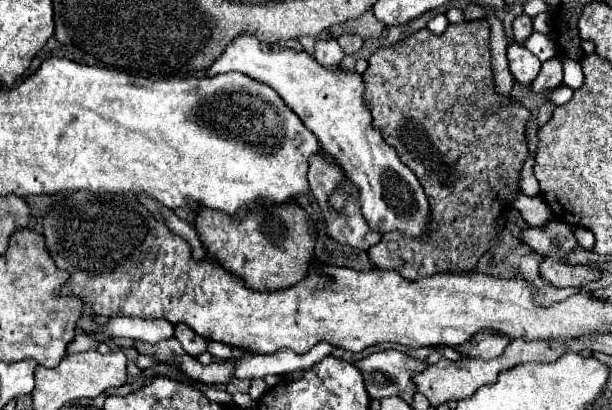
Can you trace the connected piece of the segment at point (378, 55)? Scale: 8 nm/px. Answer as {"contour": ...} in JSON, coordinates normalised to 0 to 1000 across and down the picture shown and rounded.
{"contour":[[[794,46],[755,51],[732,61],[722,85],[686,71],[644,115],[621,115],[601,144],[601,168],[592,193],[598,207],[598,256],[608,271],[611,310],[627,329],[627,344],[647,363],[657,398],[663,398],[683,432],[703,495],[703,563],[683,583],[657,578],[657,568],[627,573],[601,622],[621,656],[644,656],[663,680],[699,676],[709,666],[768,661],[781,632],[814,588],[817,563],[807,544],[824,505],[850,471],[846,427],[853,393],[863,383],[856,310],[866,295],[866,271],[837,241],[820,256],[807,222],[807,188],[801,163],[801,66]]]}

